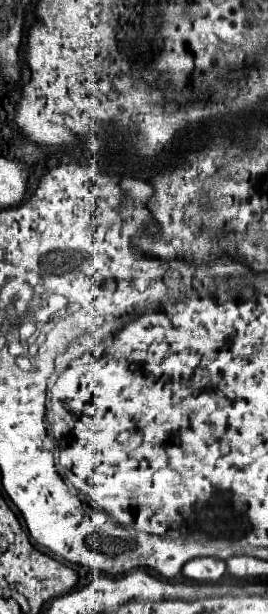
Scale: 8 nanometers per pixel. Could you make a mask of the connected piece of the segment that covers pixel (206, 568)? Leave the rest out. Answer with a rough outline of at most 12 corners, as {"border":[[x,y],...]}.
{"border":[[196,557],[182,567],[184,577],[216,583],[226,563],[218,557]]}

